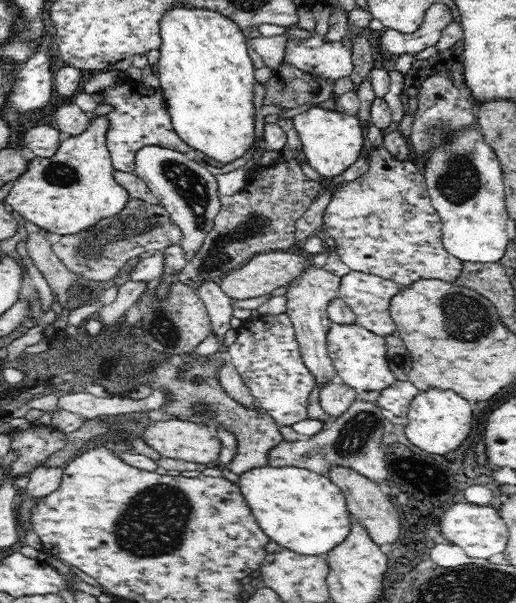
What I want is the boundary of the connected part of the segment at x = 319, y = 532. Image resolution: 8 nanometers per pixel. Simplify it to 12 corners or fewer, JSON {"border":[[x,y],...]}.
{"border":[[264,465],[238,483],[280,546],[326,556],[350,532],[328,476]]}

